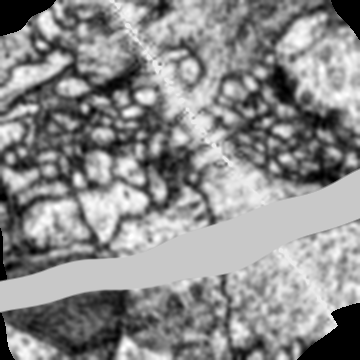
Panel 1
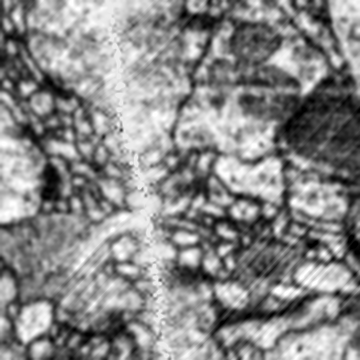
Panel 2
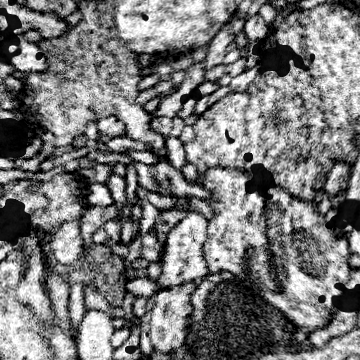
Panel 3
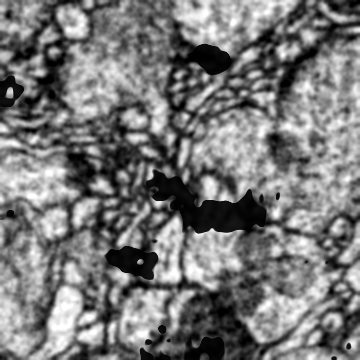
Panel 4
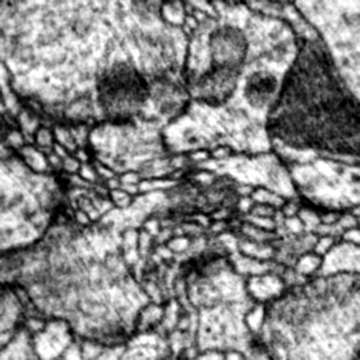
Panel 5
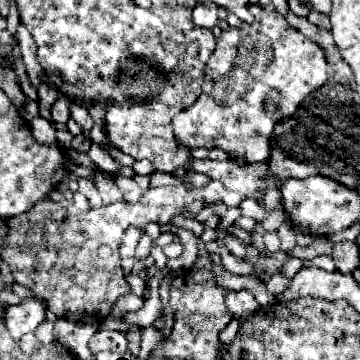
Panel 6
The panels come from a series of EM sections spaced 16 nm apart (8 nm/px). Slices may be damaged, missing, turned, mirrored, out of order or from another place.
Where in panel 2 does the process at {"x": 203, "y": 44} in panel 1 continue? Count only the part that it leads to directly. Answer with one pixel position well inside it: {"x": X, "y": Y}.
{"x": 62, "y": 257}

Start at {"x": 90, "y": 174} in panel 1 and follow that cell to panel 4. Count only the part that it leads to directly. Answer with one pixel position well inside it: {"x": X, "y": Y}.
{"x": 137, "y": 238}

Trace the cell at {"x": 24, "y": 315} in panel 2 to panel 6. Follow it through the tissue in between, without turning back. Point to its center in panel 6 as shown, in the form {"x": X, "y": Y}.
{"x": 21, "y": 320}

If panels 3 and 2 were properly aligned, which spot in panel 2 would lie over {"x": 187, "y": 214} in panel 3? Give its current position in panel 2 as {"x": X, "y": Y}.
{"x": 212, "y": 172}

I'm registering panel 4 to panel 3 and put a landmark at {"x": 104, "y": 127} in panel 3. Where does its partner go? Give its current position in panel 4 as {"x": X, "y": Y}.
{"x": 128, "y": 117}

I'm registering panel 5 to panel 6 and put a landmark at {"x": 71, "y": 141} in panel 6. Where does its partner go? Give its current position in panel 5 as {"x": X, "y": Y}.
{"x": 62, "y": 164}

